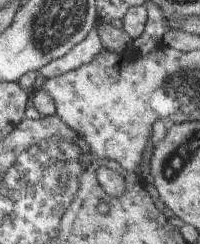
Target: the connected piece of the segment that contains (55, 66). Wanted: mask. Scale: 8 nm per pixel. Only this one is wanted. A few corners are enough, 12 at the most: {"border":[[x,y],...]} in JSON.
{"border":[[94,25],[86,39],[69,54],[42,67],[51,76],[75,71],[90,63],[102,49]]}

